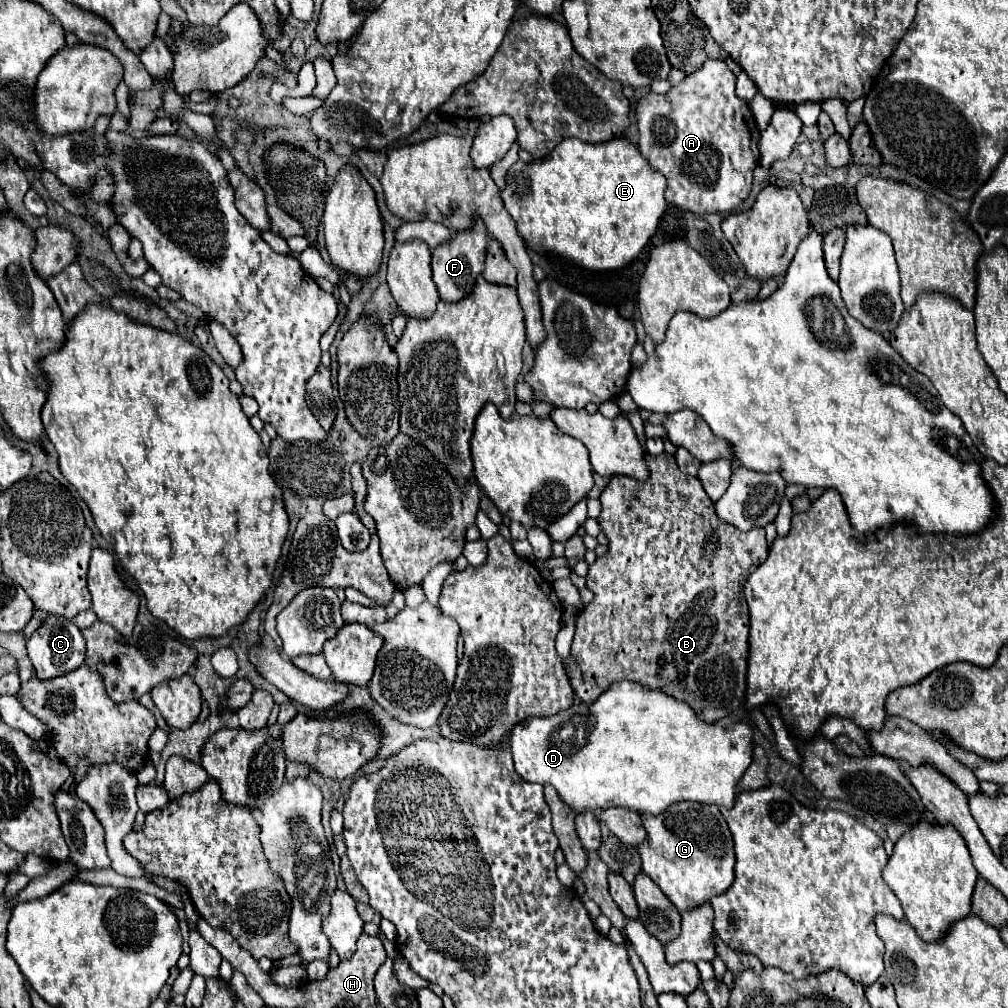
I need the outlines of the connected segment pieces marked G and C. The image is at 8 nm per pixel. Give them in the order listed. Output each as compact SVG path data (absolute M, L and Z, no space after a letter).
M672 803L662 815L642 815L642 825L646 829L644 845L638 845L642 859L642 871L664 891L664 895L678 907L678 911L688 911L714 895L724 893L734 881L734 839L730 829L714 805L704 803Z
M48 615L48 619L28 639L26 649L32 659L36 677L40 679L54 679L54 677L66 675L78 669L86 659L86 643L84 643L80 629L70 619L64 619L58 615Z

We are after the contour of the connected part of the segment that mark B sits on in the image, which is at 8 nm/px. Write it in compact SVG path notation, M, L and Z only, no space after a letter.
M662 453L656 457L646 455L646 463L650 467L650 479L648 481L634 481L634 479L628 479L624 475L616 475L610 479L610 483L606 485L606 489L600 495L602 515L598 521L602 525L602 531L610 539L610 543L608 543L608 553L604 557L598 557L590 565L590 571L586 575L588 589L594 591L594 599L586 607L586 611L582 611L576 619L576 635L574 635L574 643L572 643L572 655L570 655L570 659L564 661L566 673L568 673L568 679L570 679L574 693L584 703L596 701L598 695L604 693L612 683L622 681L622 679L630 679L630 681L638 681L638 683L652 687L652 689L662 689L664 693L668 693L680 701L690 703L692 709L696 709L696 713L704 721L714 723L714 721L720 721L722 717L730 715L732 711L742 709L746 703L750 619L748 619L748 607L746 607L746 599L742 593L742 585L744 585L746 577L760 563L764 563L764 559L768 557L766 533L764 533L764 529L752 529L752 531L744 533L744 531L736 531L736 527L732 527L728 523L720 523L720 519L716 519L714 503L712 503L712 499L708 499L700 479L692 477L692 475L684 475L676 465L674 455L668 455L668 453Z

